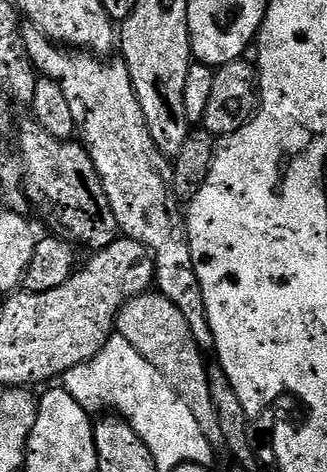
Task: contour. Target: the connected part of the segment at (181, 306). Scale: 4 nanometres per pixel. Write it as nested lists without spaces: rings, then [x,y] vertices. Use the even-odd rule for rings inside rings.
[[[35,27],[25,28],[24,38],[26,51],[30,51],[30,59],[37,74],[41,78],[52,80],[66,95],[76,124],[76,133],[102,179],[102,187],[106,187],[106,199],[110,199],[110,211],[114,211],[114,219],[121,234],[142,243],[152,252],[152,258],[156,261],[155,288],[166,299],[170,299],[178,307],[178,311],[182,311],[182,315],[186,315],[186,323],[190,323],[190,331],[194,331],[194,339],[200,344],[201,350],[211,350],[214,346],[214,335],[210,331],[200,280],[194,271],[194,255],[190,251],[186,213],[175,195],[173,162],[165,157],[162,151],[158,151],[154,138],[150,135],[146,115],[142,115],[142,107],[130,79],[130,71],[123,60],[116,59],[111,65],[108,59],[101,59],[87,51],[77,51],[52,41],[42,30]]]

